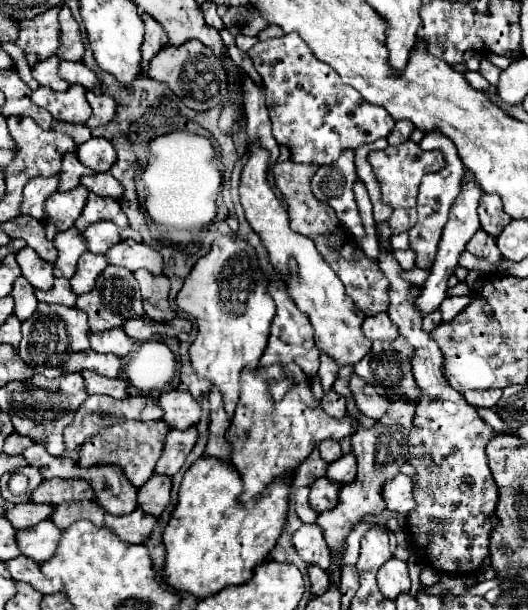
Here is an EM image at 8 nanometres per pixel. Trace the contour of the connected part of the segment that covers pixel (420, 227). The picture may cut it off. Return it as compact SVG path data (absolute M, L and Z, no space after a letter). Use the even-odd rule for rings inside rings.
M429 131L425 133L425 137L421 139L421 149L441 149L445 155L445 169L441 169L439 173L431 173L425 175L421 185L419 185L419 197L417 197L417 225L409 231L409 239L411 239L411 249L417 253L417 263L415 267L421 269L429 269L429 265L433 265L433 257L437 253L437 245L441 241L441 229L445 227L449 209L459 193L459 185L465 177L465 167L461 165L461 159L457 157L457 149L453 147L453 141L449 141L445 135L441 135L441 131Z

